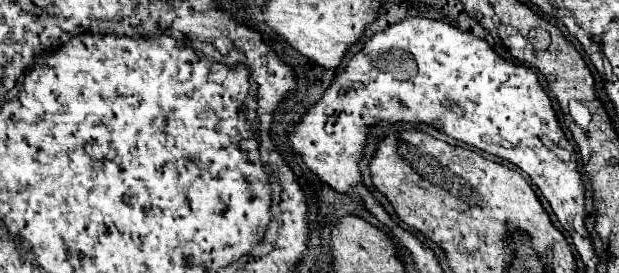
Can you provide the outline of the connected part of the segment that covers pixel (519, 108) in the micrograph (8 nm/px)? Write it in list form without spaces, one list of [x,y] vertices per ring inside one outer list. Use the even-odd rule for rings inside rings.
[[[419,16],[389,24],[363,44],[321,100],[291,126],[287,138],[305,166],[327,186],[341,194],[359,196],[379,222],[393,222],[363,186],[357,164],[367,128],[379,120],[389,124],[425,122],[455,140],[513,162],[529,174],[549,200],[561,226],[571,234],[577,252],[593,252],[583,224],[585,188],[577,172],[575,150],[567,142],[551,100],[531,68],[503,60],[485,40],[469,32]],[[329,116],[331,132],[325,130]],[[545,144],[553,144],[553,150]],[[573,226],[577,226],[577,232]]]

